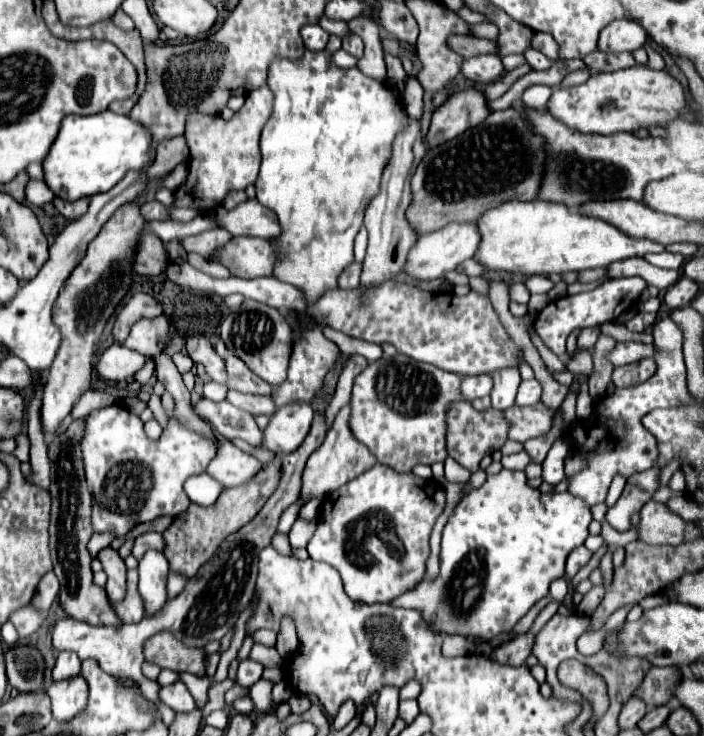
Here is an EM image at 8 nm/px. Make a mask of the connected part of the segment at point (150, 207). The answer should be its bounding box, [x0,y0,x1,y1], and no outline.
[140,200,168,220]

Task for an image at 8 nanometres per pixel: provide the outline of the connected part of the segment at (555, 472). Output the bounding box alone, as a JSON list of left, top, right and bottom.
[542,436,572,484]

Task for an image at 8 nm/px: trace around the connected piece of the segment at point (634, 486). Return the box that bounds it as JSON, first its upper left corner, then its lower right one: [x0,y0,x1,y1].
[606,470,660,532]

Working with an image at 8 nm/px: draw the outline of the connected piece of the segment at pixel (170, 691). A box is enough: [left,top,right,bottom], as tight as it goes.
[160,680,196,713]

